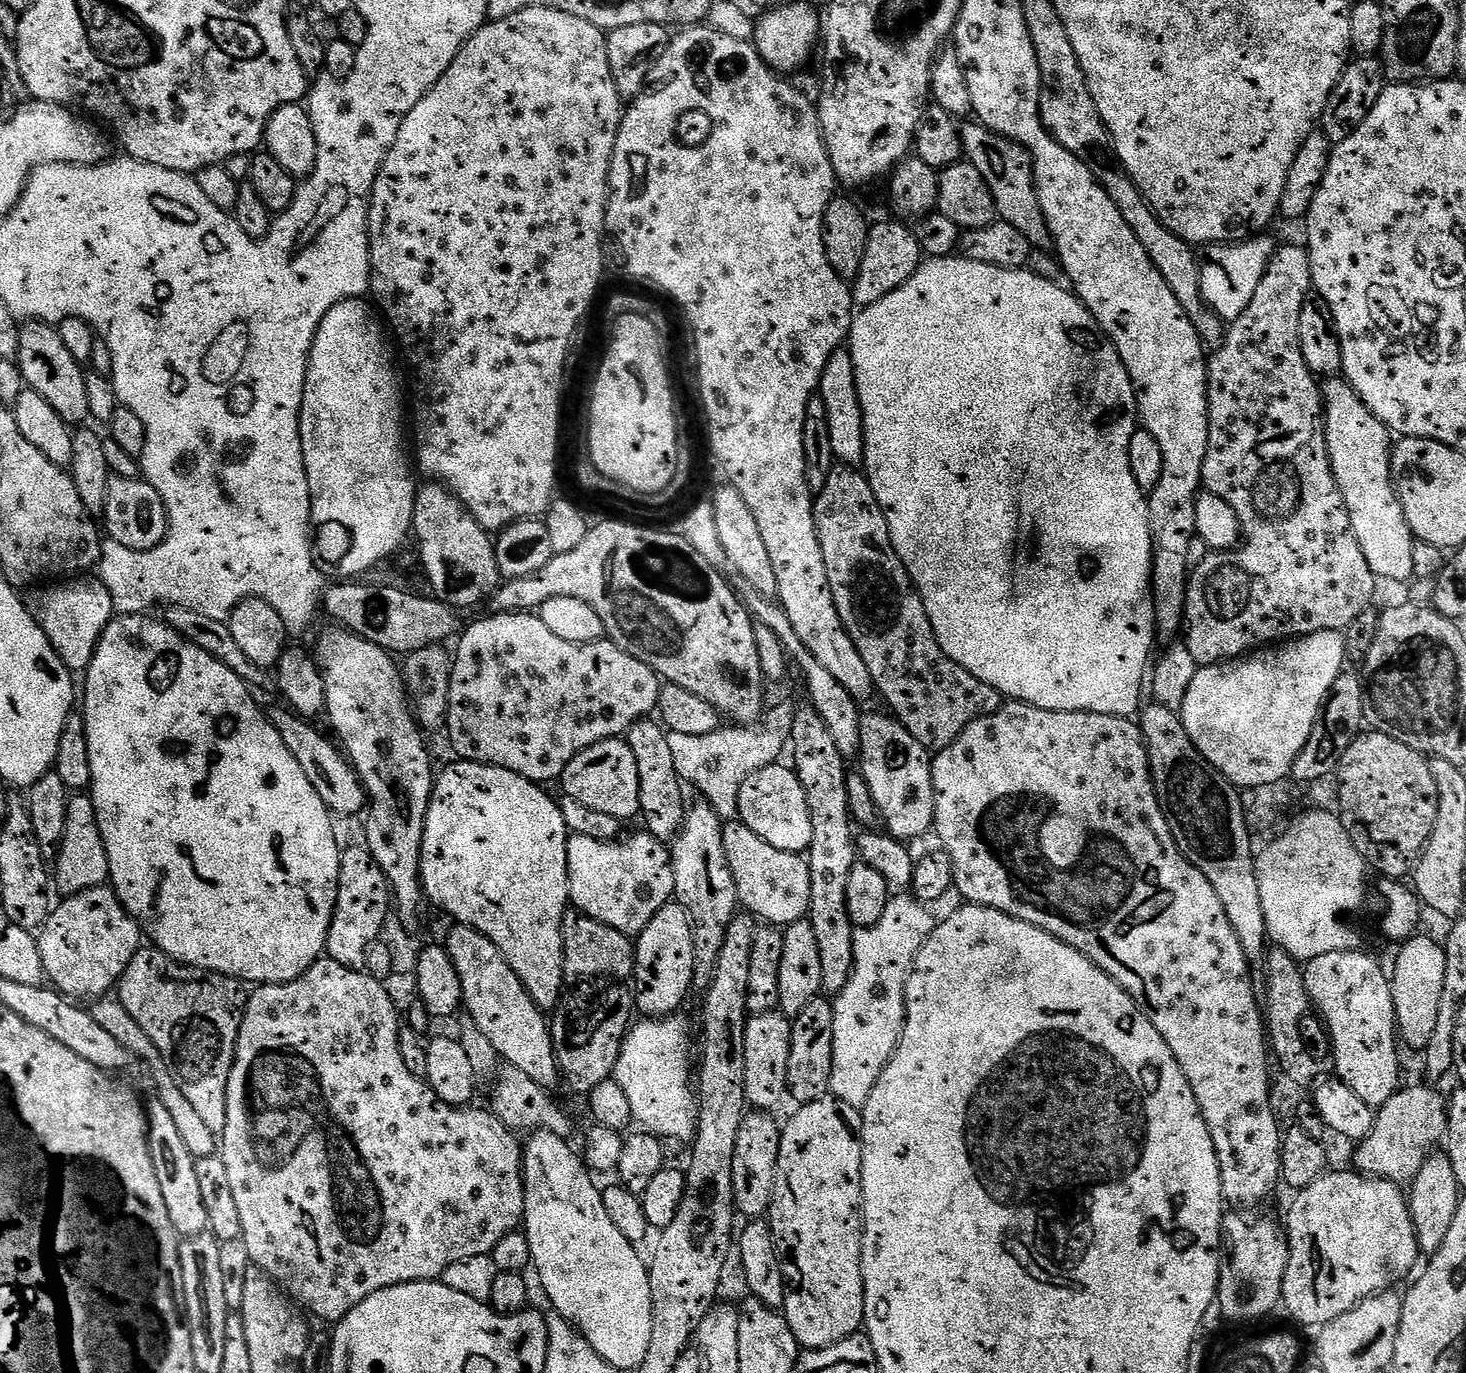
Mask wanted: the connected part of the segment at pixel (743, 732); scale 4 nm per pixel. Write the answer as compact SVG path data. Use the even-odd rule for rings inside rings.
M757 723L755 726L724 726L719 732L705 736L691 736L668 732L670 750L674 753L674 766L681 781L696 784L701 797L712 805L721 821L732 822L737 819L738 794L742 782L750 778L758 768L777 763L784 752L784 740L772 724Z

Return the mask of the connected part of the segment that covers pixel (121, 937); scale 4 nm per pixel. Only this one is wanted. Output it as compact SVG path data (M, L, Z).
M111 886L91 888L64 898L55 905L38 936L44 975L55 991L76 1002L104 998L117 987L126 966L142 947L142 929Z

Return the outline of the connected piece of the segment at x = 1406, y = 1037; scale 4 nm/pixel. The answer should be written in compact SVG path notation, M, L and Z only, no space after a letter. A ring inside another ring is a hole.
M1417 934L1399 945L1396 965L1390 968L1396 1031L1401 1045L1424 1050L1434 1033L1438 1022L1440 1007L1444 1002L1444 983L1446 982L1447 954L1440 940Z

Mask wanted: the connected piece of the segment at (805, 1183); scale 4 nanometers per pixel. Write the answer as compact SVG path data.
M835 1098L815 1100L809 1104L797 1107L797 1112L788 1120L788 1125L783 1125L780 1134L780 1149L776 1163L776 1182L772 1185L772 1202L768 1205L766 1223L772 1229L772 1247L776 1250L776 1258L780 1266L780 1273L784 1276L786 1285L782 1315L784 1321L790 1326L794 1338L801 1349L811 1350L825 1348L845 1340L847 1336L855 1336L861 1331L864 1322L864 1283L860 1273L860 1237L862 1235L862 1205L860 1203L860 1171L862 1170L862 1154L857 1133L848 1125L844 1117L845 1105Z

